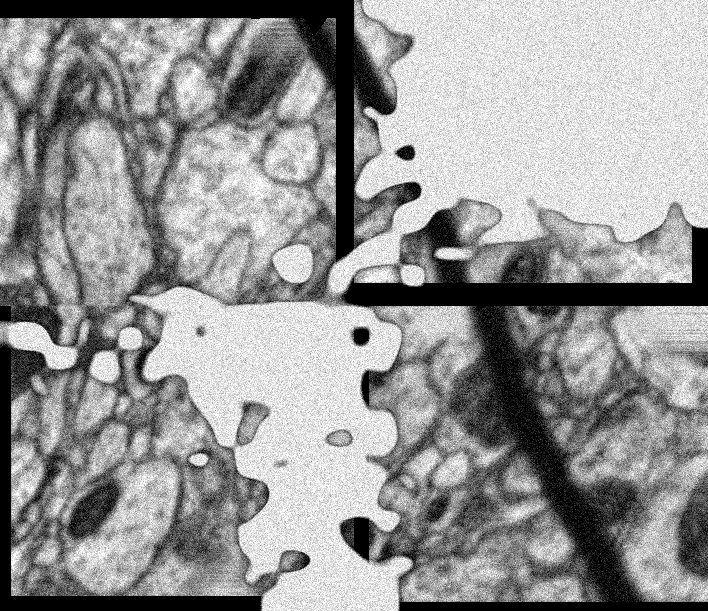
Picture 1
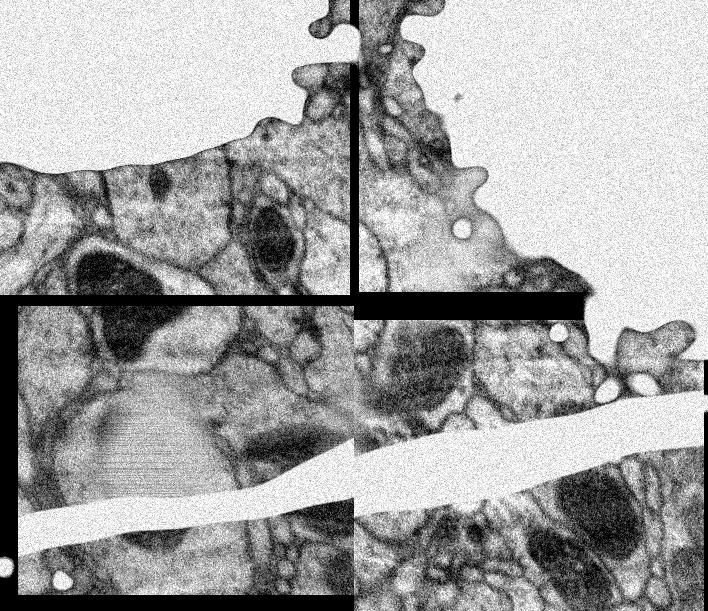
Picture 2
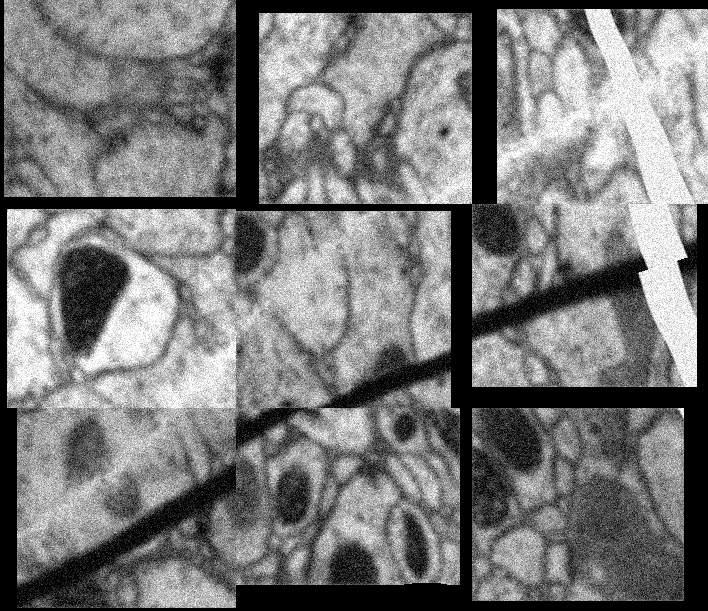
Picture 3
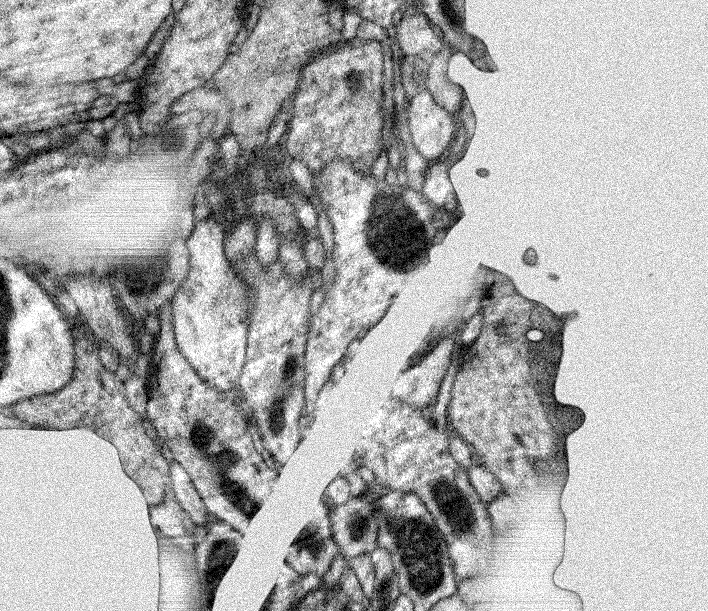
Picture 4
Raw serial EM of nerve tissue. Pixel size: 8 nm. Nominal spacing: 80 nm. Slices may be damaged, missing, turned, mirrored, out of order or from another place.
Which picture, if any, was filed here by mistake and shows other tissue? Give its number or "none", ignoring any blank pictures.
none

